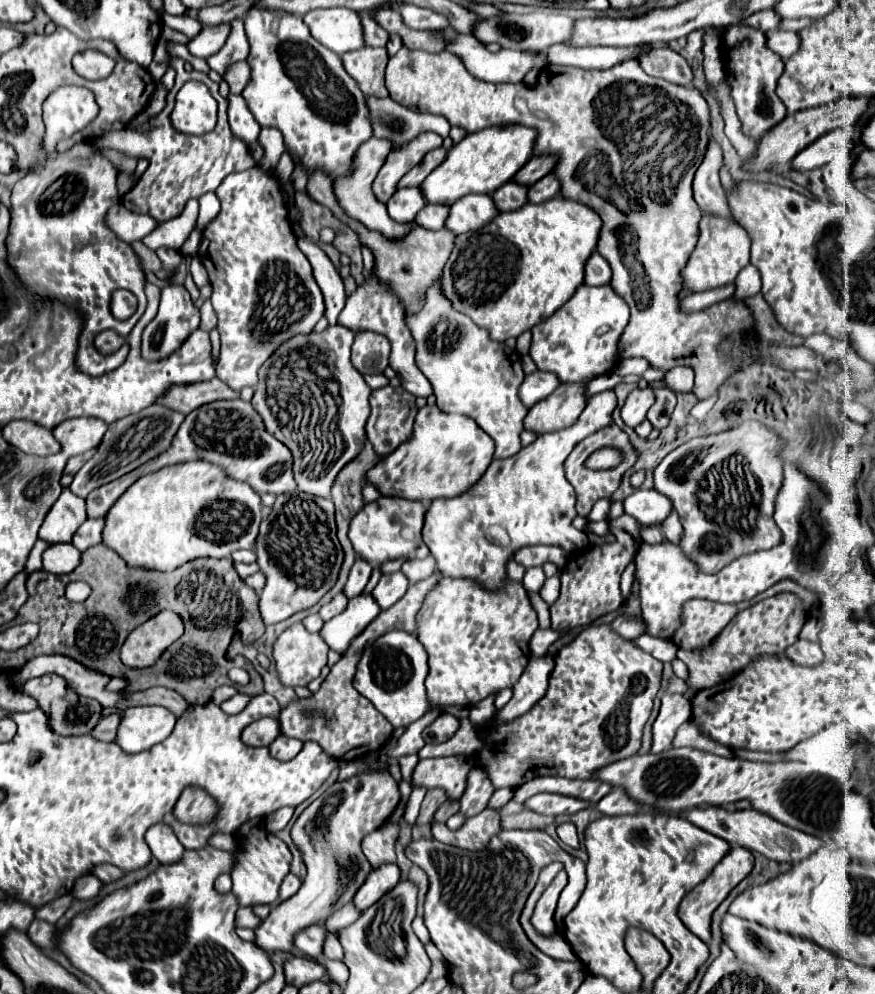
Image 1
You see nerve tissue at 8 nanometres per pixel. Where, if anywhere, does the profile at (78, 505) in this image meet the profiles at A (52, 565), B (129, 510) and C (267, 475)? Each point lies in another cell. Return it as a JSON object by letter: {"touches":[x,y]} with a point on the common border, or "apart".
{"A":{"touches":[60,541]},"B":"apart","C":{"touches":[86,508]}}

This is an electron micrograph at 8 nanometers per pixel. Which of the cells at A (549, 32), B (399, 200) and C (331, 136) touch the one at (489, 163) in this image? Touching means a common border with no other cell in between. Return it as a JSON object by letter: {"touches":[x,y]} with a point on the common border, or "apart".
{"A":"apart","B":{"touches":[424,194]},"C":"apart"}

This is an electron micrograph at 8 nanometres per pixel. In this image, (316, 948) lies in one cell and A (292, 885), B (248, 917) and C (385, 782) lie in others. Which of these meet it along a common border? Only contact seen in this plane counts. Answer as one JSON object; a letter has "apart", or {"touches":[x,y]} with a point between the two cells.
{"A":"apart","B":"apart","C":{"touches":[303,930]}}

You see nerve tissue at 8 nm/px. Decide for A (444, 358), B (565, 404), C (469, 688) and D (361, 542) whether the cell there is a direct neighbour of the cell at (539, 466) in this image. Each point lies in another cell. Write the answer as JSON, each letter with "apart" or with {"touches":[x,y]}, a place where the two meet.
{"A":{"touches":[508,457]},"B":{"touches":[569,426]},"C":{"touches":[476,583]},"D":{"touches":[423,524]}}

